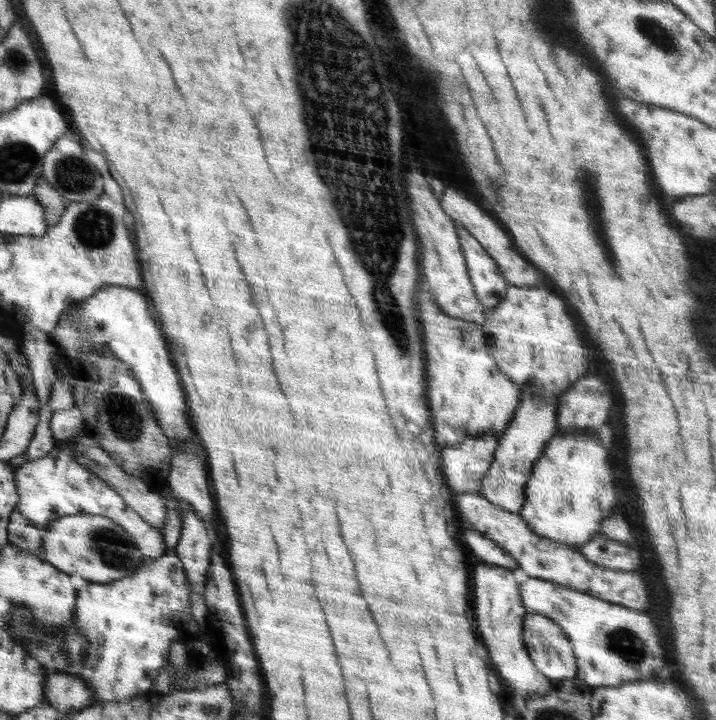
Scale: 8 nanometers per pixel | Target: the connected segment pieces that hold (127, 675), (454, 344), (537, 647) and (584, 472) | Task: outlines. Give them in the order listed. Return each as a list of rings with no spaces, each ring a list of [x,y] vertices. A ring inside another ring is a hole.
[[[168,550],[158,558],[145,557],[141,566],[136,567],[136,569],[132,569],[127,576],[122,576],[120,580],[112,580],[110,583],[89,582],[85,588],[77,590],[74,619],[78,630],[86,639],[87,647],[85,655],[83,656],[82,666],[74,672],[80,676],[80,679],[88,685],[88,689],[92,690],[92,693],[94,693],[93,704],[102,704],[113,701],[127,702],[131,699],[149,694],[150,690],[154,688],[154,680],[156,680],[156,676],[158,676],[158,671],[160,671],[160,668],[162,668],[162,666],[169,661],[169,650],[172,642],[180,641],[181,643],[186,643],[191,647],[199,641],[202,628],[195,620],[192,620],[189,607],[189,594],[189,581],[186,578],[186,575],[184,575],[182,562],[174,550]]]
[[[422,278],[417,289],[416,302],[418,328],[420,328],[423,338],[425,374],[428,374],[428,378],[426,378],[428,408],[431,422],[435,428],[435,442],[438,442],[440,446],[458,445],[466,436],[482,436],[491,430],[497,438],[500,438],[513,419],[521,401],[522,392],[520,387],[498,368],[494,357],[489,354],[488,340],[486,340],[483,326],[454,319],[442,312],[435,302],[428,283]]]
[[[530,612],[524,617],[523,639],[534,667],[551,682],[562,683],[576,676],[573,646],[558,623]]]
[[[594,428],[588,432],[556,432],[531,470],[525,488],[525,501],[518,513],[538,536],[579,549],[601,534],[602,521],[616,502],[616,490],[618,480],[614,480],[614,469],[610,468],[608,462],[608,450],[600,444]]]

